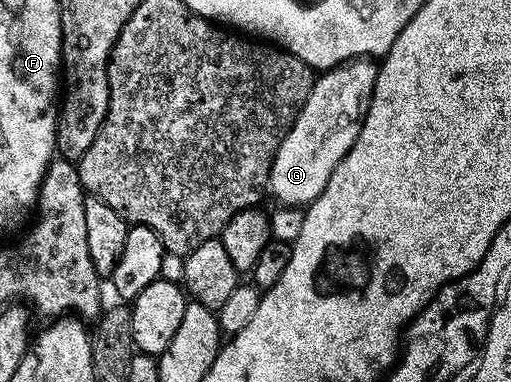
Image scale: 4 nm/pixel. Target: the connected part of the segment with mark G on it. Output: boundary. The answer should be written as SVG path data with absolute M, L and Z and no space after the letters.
M363 58L347 60L345 64L323 71L315 79L304 106L280 142L280 150L276 150L276 158L272 162L268 192L279 200L279 205L309 206L324 186L328 186L332 170L336 170L360 134L377 77L375 61Z

